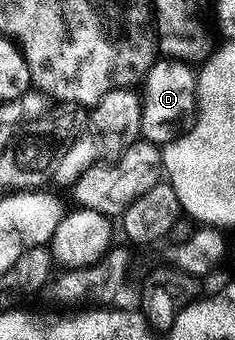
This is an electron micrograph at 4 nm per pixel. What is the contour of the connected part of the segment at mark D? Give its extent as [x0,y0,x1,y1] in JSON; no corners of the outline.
[141,57,199,144]

